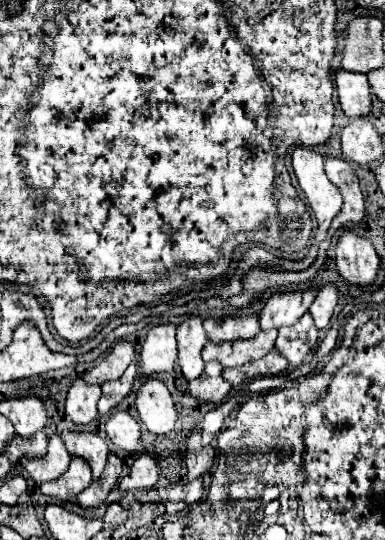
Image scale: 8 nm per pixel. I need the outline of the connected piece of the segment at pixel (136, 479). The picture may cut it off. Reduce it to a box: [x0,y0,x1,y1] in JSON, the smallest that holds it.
[119,450,159,492]

